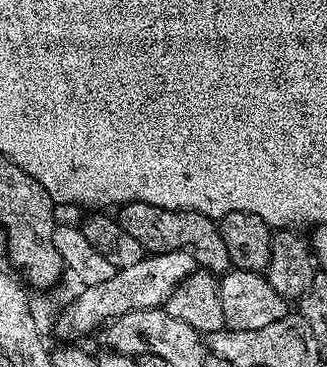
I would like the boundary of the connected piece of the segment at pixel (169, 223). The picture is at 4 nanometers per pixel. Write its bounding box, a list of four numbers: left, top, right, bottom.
[115,202,231,274]

